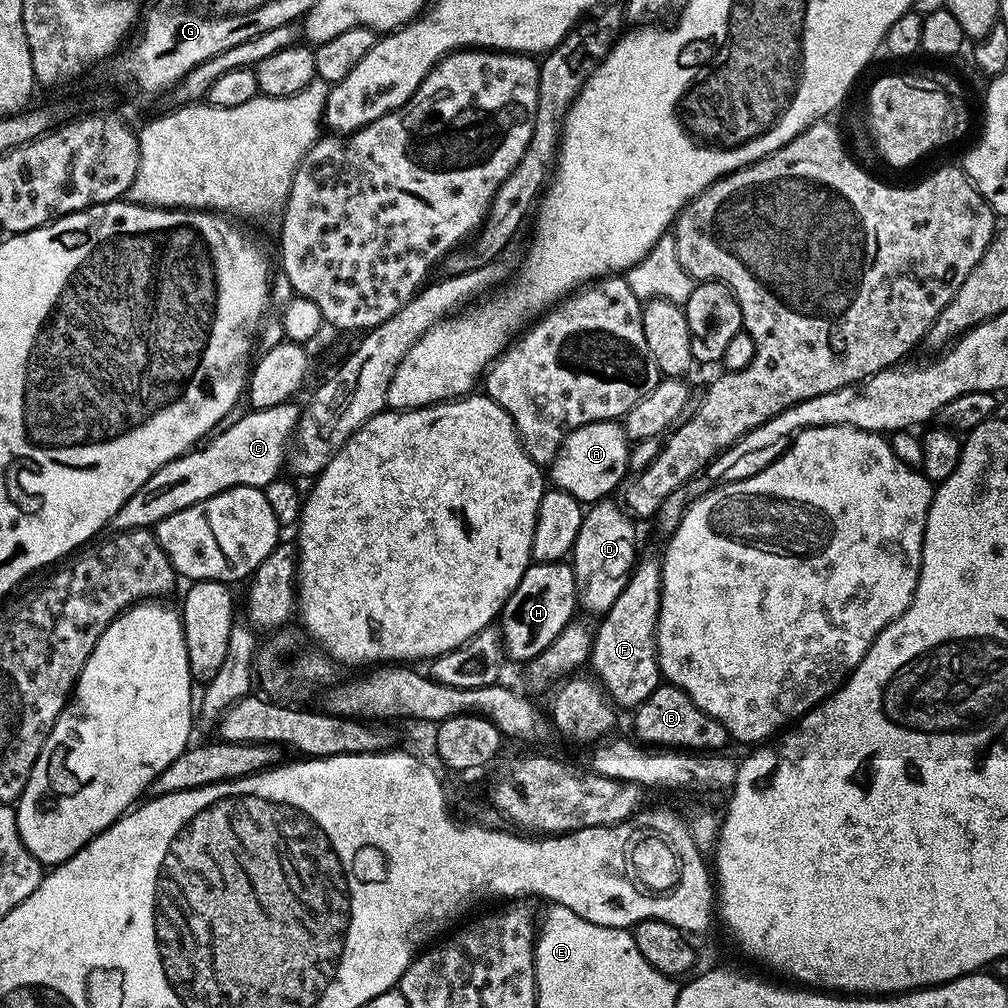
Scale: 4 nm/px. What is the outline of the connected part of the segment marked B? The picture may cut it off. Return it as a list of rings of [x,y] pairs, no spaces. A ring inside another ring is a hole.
[[[667,682],[661,683],[660,687],[652,691],[650,698],[636,705],[634,715],[632,728],[636,731],[635,739],[648,746],[671,746],[676,750],[707,752],[723,749],[723,744],[730,740],[720,720],[703,712],[690,698],[690,694]]]

